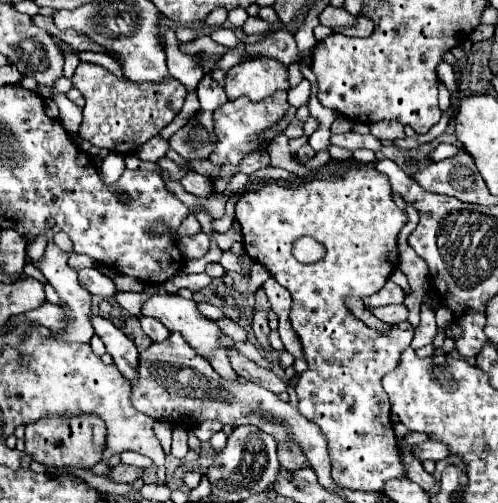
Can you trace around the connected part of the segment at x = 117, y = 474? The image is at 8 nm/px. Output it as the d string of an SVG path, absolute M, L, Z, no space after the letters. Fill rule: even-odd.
M119 464L119 466L111 468L111 472L107 474L107 478L109 478L109 480L113 480L113 482L135 482L141 474L143 474L143 470L141 470L141 468L137 468L137 466Z

